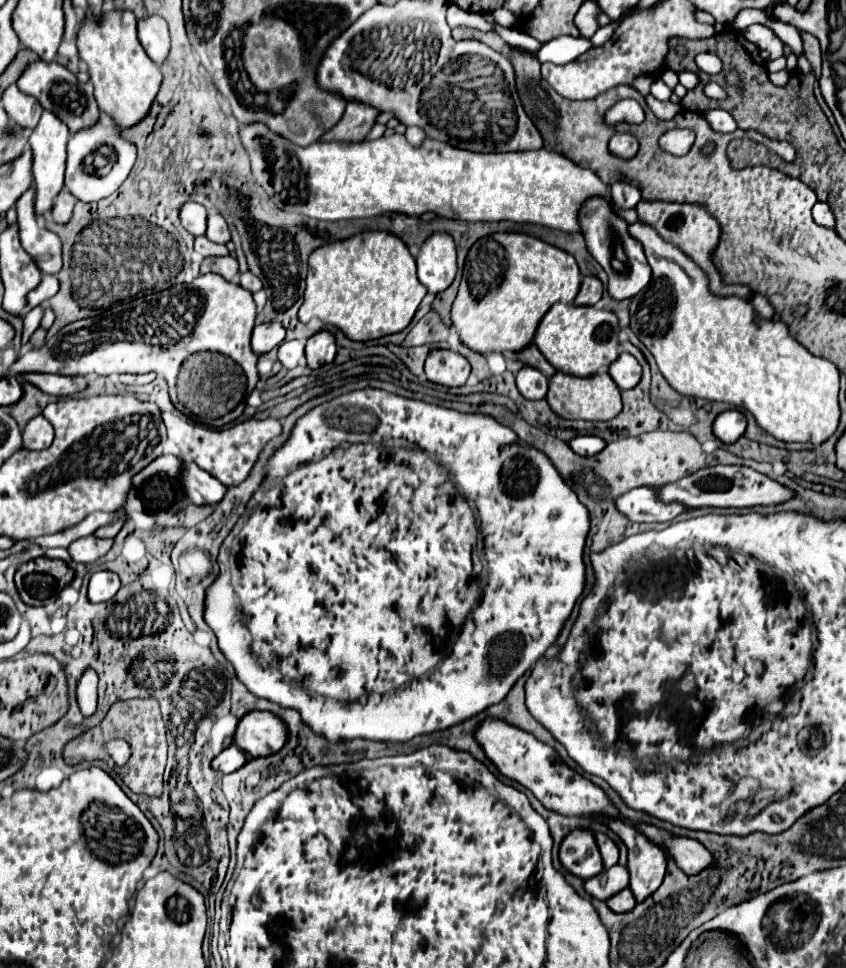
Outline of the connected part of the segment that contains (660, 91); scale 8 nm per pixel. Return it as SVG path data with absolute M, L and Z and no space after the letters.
M656 79L656 81L652 83L652 95L654 95L656 99L660 99L660 101L668 101L670 95L672 95L672 89L670 89L662 79Z

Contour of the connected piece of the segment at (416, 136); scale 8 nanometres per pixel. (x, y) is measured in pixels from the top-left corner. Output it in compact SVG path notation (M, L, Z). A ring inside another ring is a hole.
M408 127L408 129L406 129L406 139L408 139L410 145L418 147L418 145L426 139L426 133L424 133L424 129L420 129L420 127Z

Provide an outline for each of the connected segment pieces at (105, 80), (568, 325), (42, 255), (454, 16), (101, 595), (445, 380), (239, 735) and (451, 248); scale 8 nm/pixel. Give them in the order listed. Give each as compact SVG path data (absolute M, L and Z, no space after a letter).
M114 9L114 11L102 13L100 19L96 19L92 13L86 13L84 21L78 27L76 43L78 43L80 59L86 61L86 65L88 65L90 81L94 85L94 97L98 101L100 111L108 113L110 117L116 117L116 123L122 125L122 129L140 121L140 117L144 117L144 113L148 113L148 105L152 105L152 101L160 89L162 77L160 77L160 67L146 55L146 51L142 49L142 45L136 37L134 13L126 11L126 9Z
M556 303L542 317L536 329L534 343L538 345L542 355L556 367L556 371L590 377L606 369L618 357L618 319L612 311L606 309Z
M31 187L16 203L20 243L22 243L24 251L36 261L36 265L42 273L56 275L62 267L60 237L38 223L36 213L34 213L33 199L33 187Z
M450 3L450 5L448 5L448 25L450 25L450 27L468 25L468 27L476 27L476 29L482 29L482 31L492 29L484 19L480 19L480 17L476 17L476 15L470 15L468 11L460 9L456 3Z
M98 571L90 577L88 585L88 599L90 603L102 603L112 599L120 589L120 579L112 571Z
M432 349L426 359L426 377L432 383L460 387L470 375L470 363L464 355L448 349Z
M266 711L246 713L234 731L234 745L244 751L248 759L272 755L282 749L284 741L286 729L282 721Z
M432 233L416 255L418 279L432 291L440 293L454 281L456 275L456 245L448 233Z

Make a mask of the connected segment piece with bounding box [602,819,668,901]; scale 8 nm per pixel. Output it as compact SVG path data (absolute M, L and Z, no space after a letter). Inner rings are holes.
M602 819L628 847L628 871L630 871L630 889L636 901L644 901L652 895L666 873L666 855L660 847L648 843L648 839L638 833L632 825L622 821L608 821Z

